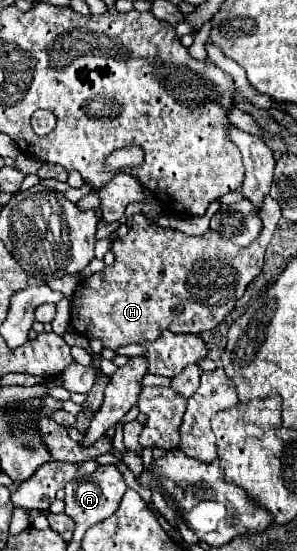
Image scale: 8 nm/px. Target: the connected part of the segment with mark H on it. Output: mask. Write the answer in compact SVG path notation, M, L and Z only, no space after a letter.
M265 196L259 214L263 220L263 230L259 238L247 248L239 248L233 242L227 242L225 238L215 234L215 230L207 230L199 236L189 236L173 228L151 224L141 214L133 216L133 226L127 236L113 242L115 262L111 266L105 266L101 272L83 278L81 284L75 288L71 296L69 326L89 340L101 340L103 348L111 350L117 350L131 342L157 340L167 328L179 334L199 334L205 330L213 330L225 320L235 302L243 296L247 284L253 282L253 278L261 272L263 254L273 236L277 220L281 218L281 208L271 196Z

